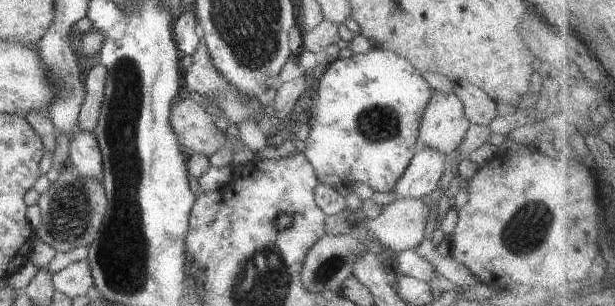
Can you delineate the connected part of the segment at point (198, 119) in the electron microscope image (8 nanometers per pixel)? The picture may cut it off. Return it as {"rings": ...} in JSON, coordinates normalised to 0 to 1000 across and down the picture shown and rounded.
{"rings":[[[301,307],[278,346],[276,395],[304,516],[314,503],[345,510],[366,471],[369,448],[348,408],[348,379]]]}

